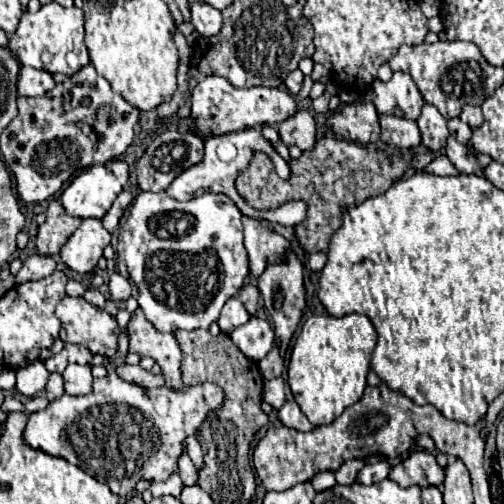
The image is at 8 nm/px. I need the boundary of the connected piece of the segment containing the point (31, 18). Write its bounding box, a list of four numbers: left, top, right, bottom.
[8,2,90,76]

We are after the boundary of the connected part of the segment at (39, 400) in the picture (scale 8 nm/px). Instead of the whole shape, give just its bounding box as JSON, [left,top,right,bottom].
[24,394,48,414]

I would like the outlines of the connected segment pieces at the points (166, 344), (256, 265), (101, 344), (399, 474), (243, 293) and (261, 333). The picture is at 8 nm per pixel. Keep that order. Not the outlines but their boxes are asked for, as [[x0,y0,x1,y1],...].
[[128,308,184,388],[242,218,290,280],[56,296,118,356],[390,450,444,486],[238,286,260,314],[230,316,274,362]]

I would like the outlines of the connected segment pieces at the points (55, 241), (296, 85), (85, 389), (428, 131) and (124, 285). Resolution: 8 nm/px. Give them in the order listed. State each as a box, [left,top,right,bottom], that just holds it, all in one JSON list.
[[36,200,80,256],[284,70,304,94],[62,364,92,396],[416,104,450,152],[110,272,132,300]]

